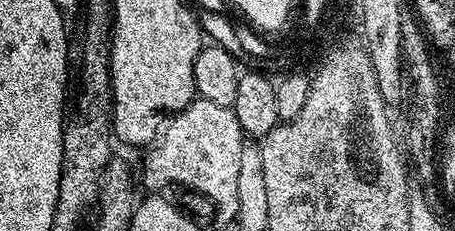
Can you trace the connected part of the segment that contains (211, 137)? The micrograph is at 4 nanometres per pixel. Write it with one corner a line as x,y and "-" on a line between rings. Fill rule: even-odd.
195,98
183,112
175,112
165,121
160,135
154,141
146,156
146,169
142,172
142,180
150,190
162,190
165,184
183,184
202,196
207,196
212,203
224,211
233,213
237,209
237,183
240,175
240,152
244,143
244,133
236,118
233,108
216,106
216,102
208,102

